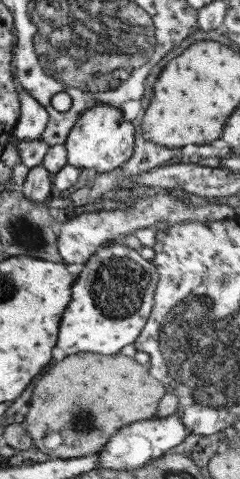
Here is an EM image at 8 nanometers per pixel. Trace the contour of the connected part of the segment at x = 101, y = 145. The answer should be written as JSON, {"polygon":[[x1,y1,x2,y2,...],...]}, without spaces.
{"polygon":[[97,104,81,112,73,128,67,132,64,142,67,165,80,170,93,168,96,173,119,168,132,156,136,136,137,131,132,122,123,119,119,108,113,108,109,104]]}

